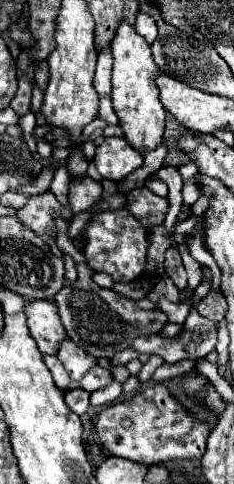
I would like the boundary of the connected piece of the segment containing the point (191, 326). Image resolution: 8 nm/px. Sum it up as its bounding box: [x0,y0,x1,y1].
[133,299,217,363]

